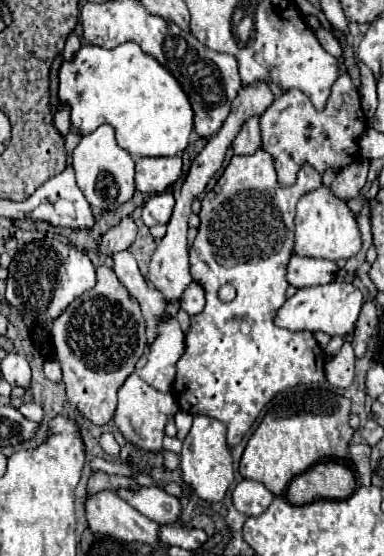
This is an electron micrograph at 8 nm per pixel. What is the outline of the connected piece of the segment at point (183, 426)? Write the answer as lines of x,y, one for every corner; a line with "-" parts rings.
179,410
175,414
175,424
177,424
177,438
183,440
191,430
191,414
183,414
183,410

